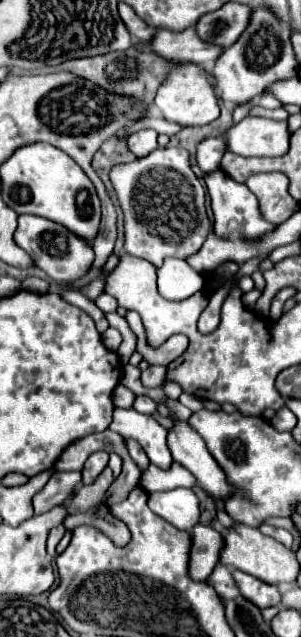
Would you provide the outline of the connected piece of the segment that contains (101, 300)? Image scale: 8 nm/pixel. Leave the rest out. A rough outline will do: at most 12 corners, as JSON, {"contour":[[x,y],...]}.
{"contour":[[101,293],[95,305],[103,313],[117,311],[117,303],[111,295]]}

